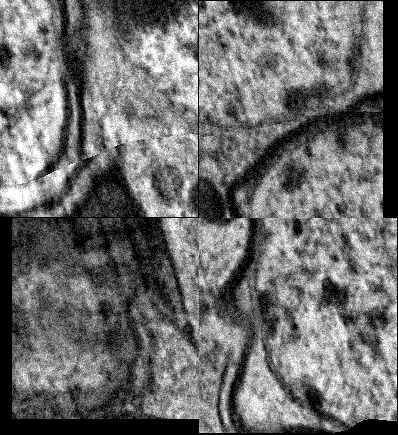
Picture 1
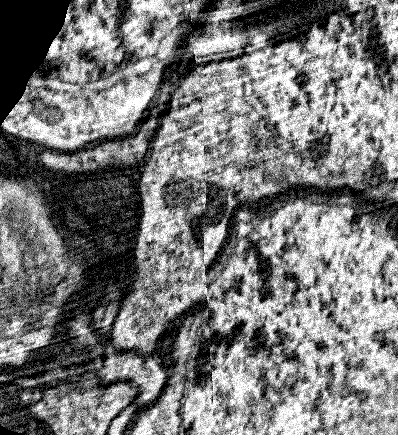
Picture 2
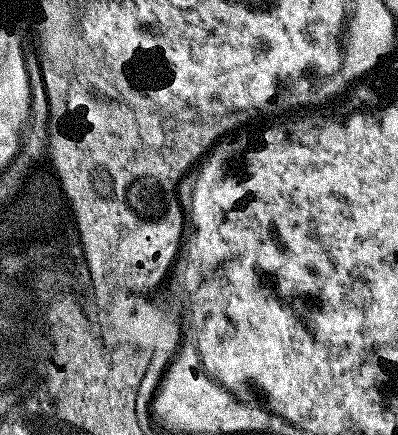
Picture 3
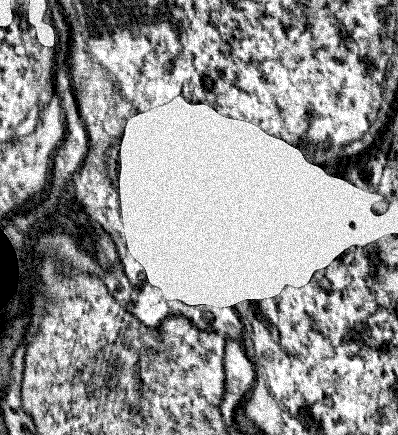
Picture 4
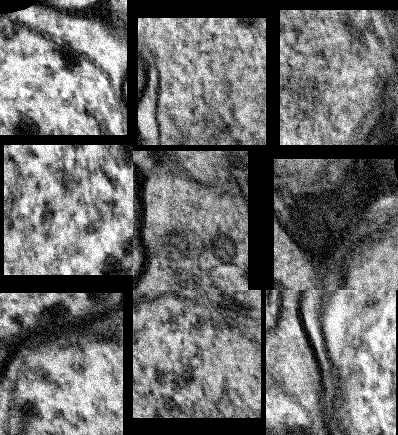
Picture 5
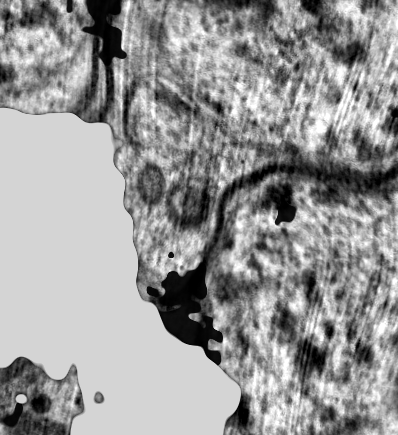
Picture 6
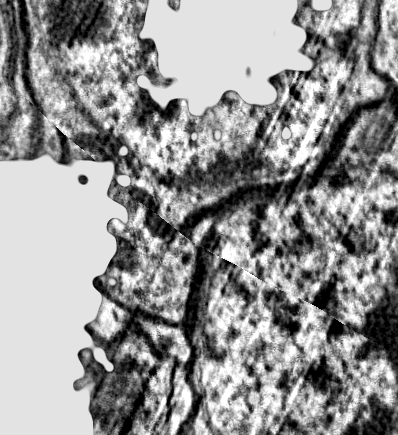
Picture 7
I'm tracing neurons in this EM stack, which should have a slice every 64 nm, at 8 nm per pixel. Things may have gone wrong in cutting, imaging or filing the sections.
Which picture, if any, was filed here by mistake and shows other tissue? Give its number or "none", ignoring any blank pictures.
none

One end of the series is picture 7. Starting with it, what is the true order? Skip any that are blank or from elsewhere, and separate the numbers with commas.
7, 4, 5, 6, 3, 1, 2

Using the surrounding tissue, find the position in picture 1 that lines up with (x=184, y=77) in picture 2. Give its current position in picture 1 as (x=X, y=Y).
(x=85, y=83)

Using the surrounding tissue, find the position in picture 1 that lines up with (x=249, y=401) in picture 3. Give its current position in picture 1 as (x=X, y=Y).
(x=301, y=399)

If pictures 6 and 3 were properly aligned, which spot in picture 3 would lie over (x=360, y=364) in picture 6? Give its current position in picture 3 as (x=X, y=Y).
(x=360, y=289)

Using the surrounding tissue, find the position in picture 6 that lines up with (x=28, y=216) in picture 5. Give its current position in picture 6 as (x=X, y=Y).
(x=352, y=277)

